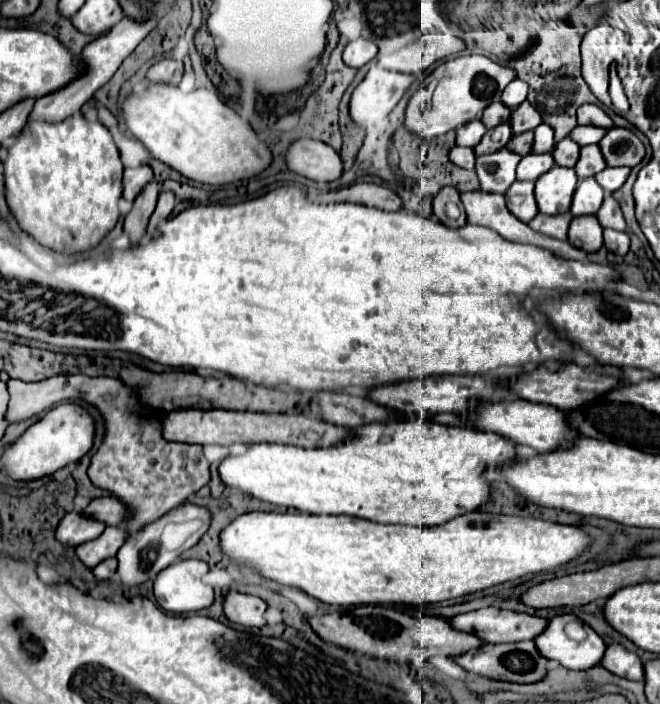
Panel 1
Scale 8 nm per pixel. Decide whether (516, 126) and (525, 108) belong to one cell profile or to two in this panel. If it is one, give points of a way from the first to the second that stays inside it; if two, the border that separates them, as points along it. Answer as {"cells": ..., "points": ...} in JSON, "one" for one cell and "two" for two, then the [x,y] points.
{"cells":"one","points":[[516,123]]}

